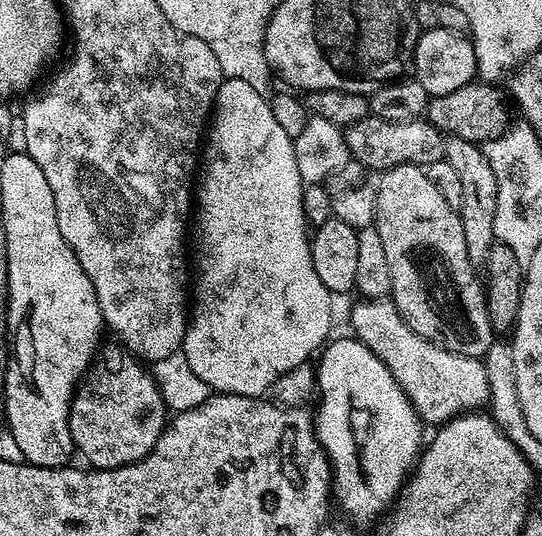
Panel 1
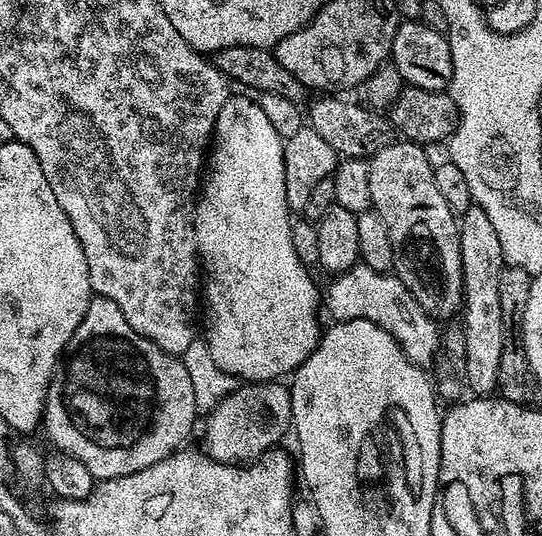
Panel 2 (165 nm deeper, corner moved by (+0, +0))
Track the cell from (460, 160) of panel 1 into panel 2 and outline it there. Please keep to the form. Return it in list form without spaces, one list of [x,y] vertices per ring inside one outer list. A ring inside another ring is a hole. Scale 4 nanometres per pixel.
[[[475,206],[468,208],[459,217],[460,253],[462,254],[462,282],[464,303],[462,305],[462,327],[466,338],[466,358],[463,379],[473,388],[475,395],[487,397],[497,391],[498,362],[502,360],[502,306],[498,302],[498,278],[506,267],[498,233],[486,218],[486,210]]]

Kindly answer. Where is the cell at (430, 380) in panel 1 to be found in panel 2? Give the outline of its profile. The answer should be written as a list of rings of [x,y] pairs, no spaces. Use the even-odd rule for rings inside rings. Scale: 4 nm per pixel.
[[[356,263],[354,267],[339,273],[336,280],[329,286],[328,292],[323,293],[322,308],[329,312],[333,321],[342,320],[369,320],[374,322],[390,338],[400,343],[400,349],[408,355],[409,360],[415,364],[428,366],[442,348],[442,332],[437,321],[418,306],[414,294],[392,272],[379,272],[370,270],[370,266]]]

